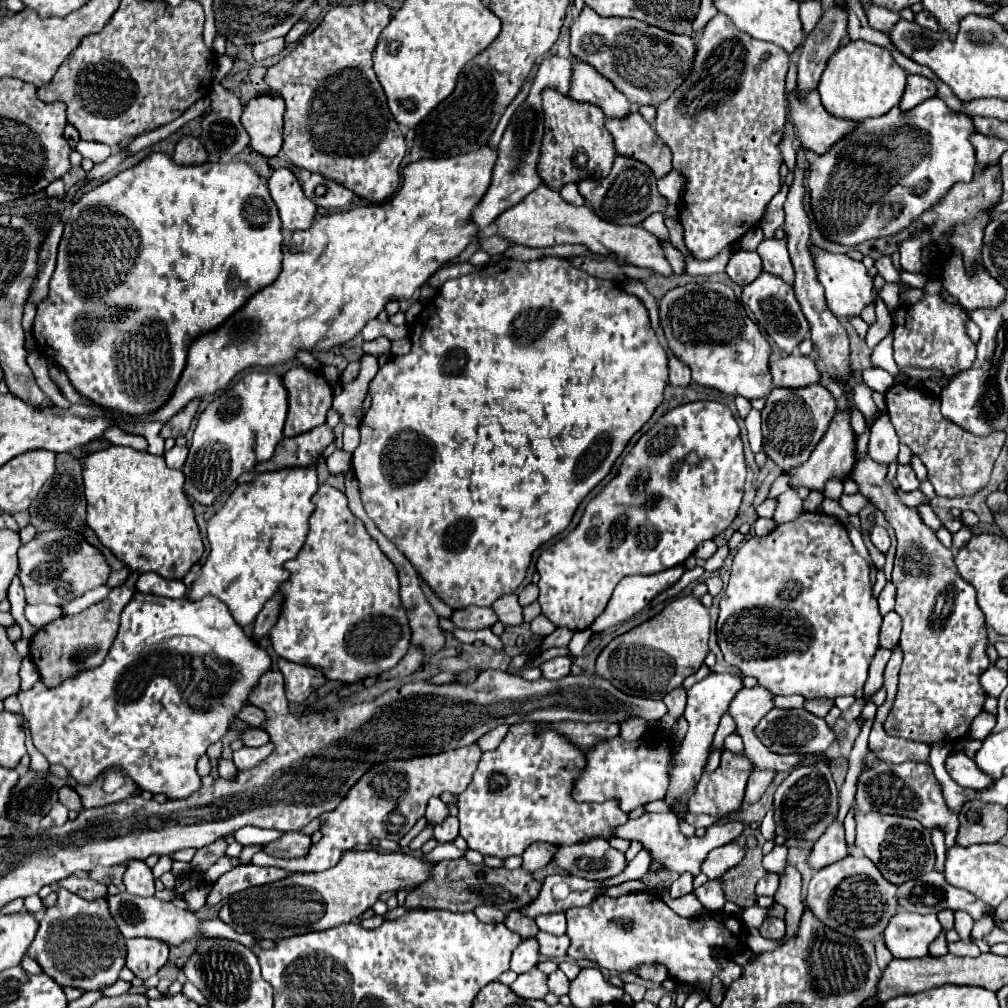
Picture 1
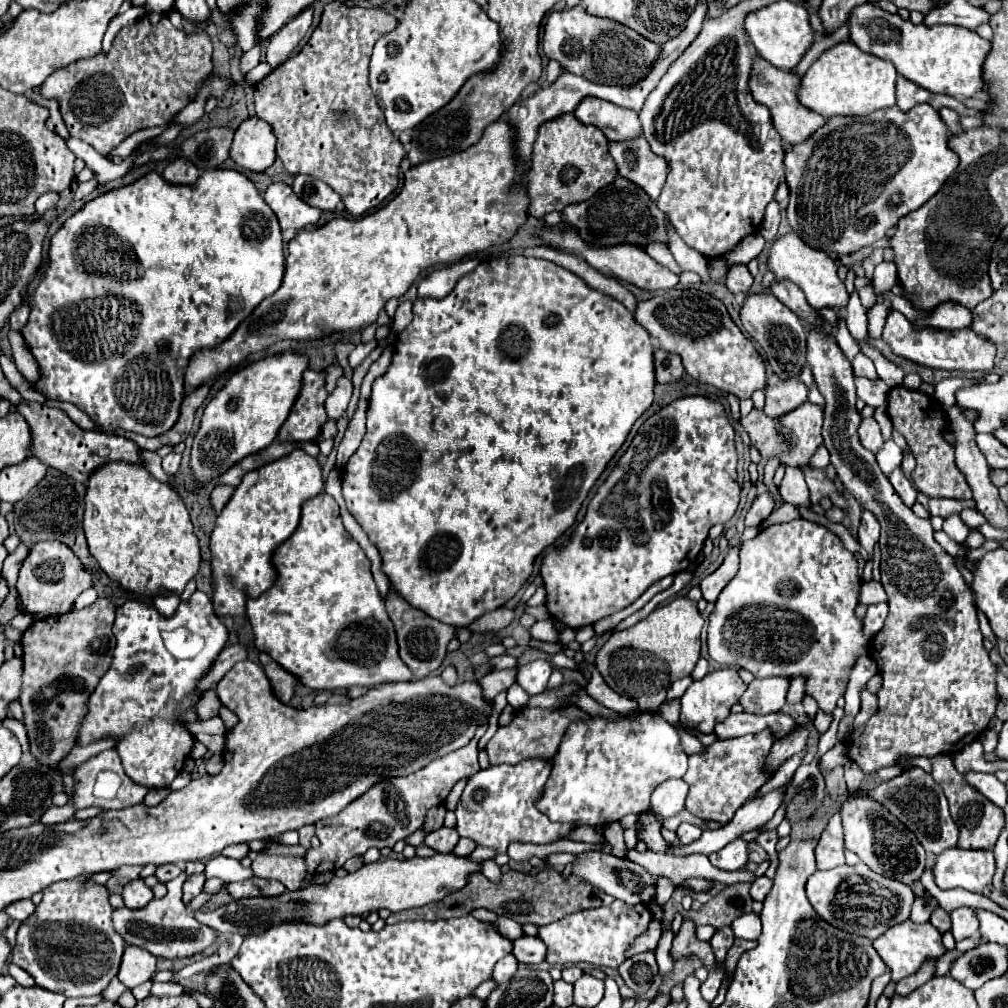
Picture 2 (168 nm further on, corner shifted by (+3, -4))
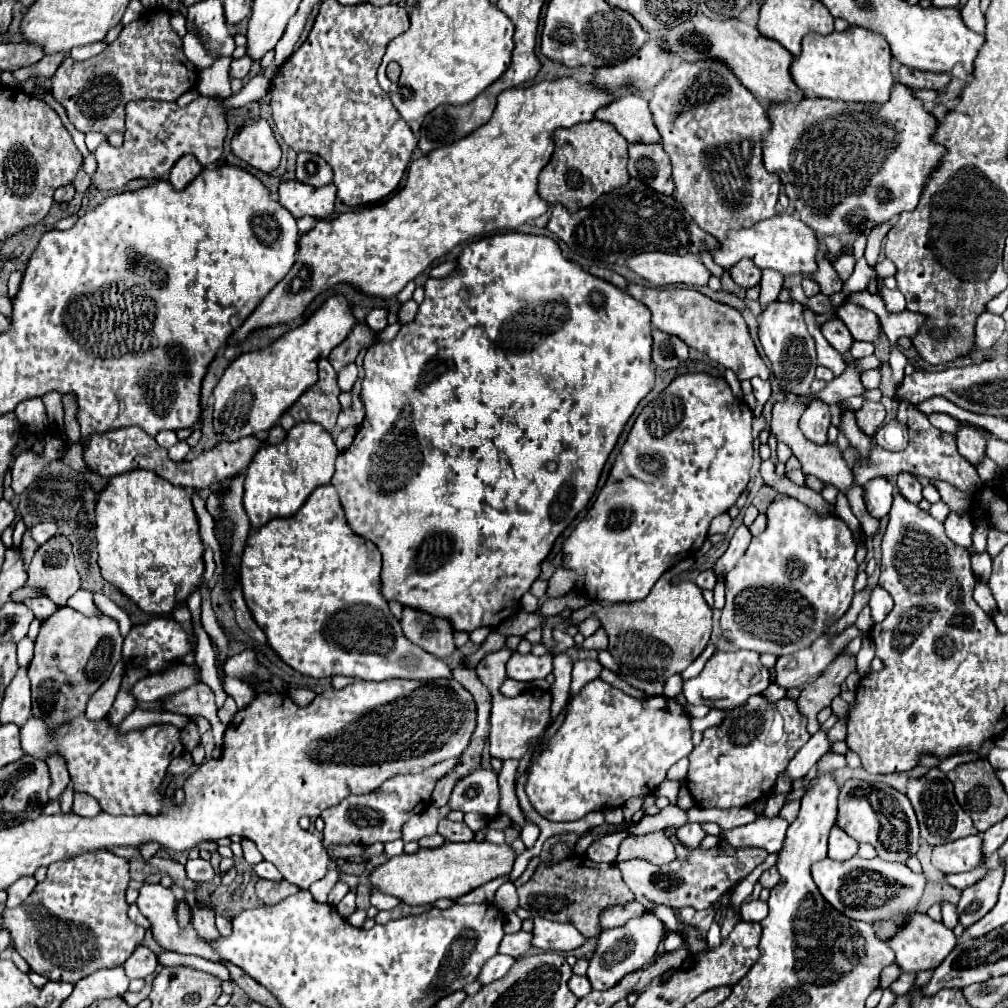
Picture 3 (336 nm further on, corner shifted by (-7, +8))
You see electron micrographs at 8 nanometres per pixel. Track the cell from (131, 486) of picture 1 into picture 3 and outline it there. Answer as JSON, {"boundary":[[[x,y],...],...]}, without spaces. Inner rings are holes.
{"boundary":[[[124,472],[108,478],[108,484],[104,492],[98,492],[96,502],[96,538],[102,576],[132,598],[144,612],[170,614],[178,602],[184,602],[190,592],[202,584],[204,548],[192,500],[186,496],[184,488],[176,488],[152,472]]]}

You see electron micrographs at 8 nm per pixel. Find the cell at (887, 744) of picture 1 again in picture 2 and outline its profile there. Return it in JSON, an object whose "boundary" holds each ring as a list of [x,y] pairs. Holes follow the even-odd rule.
{"boundary":[[[936,756],[932,758],[932,778],[942,786],[948,802],[950,802],[950,814],[954,816],[954,822],[960,828],[960,840],[958,846],[960,848],[982,848],[982,850],[992,850],[1002,828],[1004,828],[1004,812],[1002,808],[998,808],[996,804],[992,804],[990,800],[986,800],[974,786],[970,786],[966,782],[966,776],[956,772],[956,768],[948,762],[948,756]]]}

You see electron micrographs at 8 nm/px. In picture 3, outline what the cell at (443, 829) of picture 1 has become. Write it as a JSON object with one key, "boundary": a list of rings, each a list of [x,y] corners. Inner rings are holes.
{"boundary":[[[448,818],[440,820],[438,834],[444,836],[448,842],[470,842],[474,838],[474,832],[464,822],[452,822]]]}

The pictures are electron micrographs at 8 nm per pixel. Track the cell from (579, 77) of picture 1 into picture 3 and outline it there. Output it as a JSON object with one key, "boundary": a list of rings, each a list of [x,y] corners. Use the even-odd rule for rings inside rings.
{"boundary":[[[626,94],[612,104],[596,110],[596,118],[610,122],[628,142],[660,142],[648,100],[638,94]]]}

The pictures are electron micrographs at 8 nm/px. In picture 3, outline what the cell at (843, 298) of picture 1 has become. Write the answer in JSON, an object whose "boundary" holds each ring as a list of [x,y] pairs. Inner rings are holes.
{"boundary":[[[776,214],[768,220],[760,220],[752,228],[730,232],[726,240],[720,242],[720,250],[712,252],[712,256],[714,262],[722,268],[732,268],[732,264],[740,262],[742,258],[750,258],[758,268],[778,270],[782,276],[794,274],[810,276],[818,272],[816,252],[818,252],[818,238],[800,218],[792,214]]]}

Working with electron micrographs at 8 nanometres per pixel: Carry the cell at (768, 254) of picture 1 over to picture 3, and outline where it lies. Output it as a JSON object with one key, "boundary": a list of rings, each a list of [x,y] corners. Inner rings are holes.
{"boundary":[[[838,316],[830,318],[828,322],[824,322],[822,334],[824,334],[824,338],[826,338],[838,352],[842,352],[842,354],[848,352],[850,346],[852,346],[852,342],[854,342],[850,330],[846,328],[846,324],[844,324]]]}

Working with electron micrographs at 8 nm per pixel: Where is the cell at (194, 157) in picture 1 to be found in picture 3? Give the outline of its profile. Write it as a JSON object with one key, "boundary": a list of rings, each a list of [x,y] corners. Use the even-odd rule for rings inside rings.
{"boundary":[[[182,156],[170,170],[170,178],[168,182],[174,186],[174,188],[184,188],[188,182],[192,182],[200,172],[202,172],[204,166],[198,164],[196,156]]]}

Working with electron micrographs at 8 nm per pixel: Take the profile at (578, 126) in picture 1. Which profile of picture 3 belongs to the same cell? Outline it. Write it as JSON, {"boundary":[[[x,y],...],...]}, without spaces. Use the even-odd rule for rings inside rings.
{"boundary":[[[590,120],[572,128],[558,128],[554,132],[554,154],[540,172],[538,194],[548,204],[562,204],[570,212],[578,212],[580,208],[590,206],[600,194],[628,182],[626,148],[628,142],[616,132],[616,128],[600,120]]]}

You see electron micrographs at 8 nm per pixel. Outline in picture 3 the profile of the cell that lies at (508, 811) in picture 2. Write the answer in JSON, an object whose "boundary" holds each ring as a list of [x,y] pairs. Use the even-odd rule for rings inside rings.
{"boundary":[[[480,768],[462,778],[450,796],[450,808],[460,812],[478,812],[494,820],[500,816],[500,786],[498,772]]]}

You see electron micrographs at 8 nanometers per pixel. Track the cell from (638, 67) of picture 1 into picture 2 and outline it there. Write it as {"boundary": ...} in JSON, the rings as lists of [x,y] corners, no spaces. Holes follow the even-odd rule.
{"boundary":[[[582,6],[556,12],[552,10],[542,36],[542,52],[546,58],[556,60],[566,72],[584,76],[596,84],[632,84],[640,80],[650,64],[658,58],[660,46],[646,40],[632,28],[626,28],[614,20],[588,14]]]}

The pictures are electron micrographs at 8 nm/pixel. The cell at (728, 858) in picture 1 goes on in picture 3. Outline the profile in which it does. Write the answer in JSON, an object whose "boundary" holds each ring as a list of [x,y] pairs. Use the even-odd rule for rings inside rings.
{"boundary":[[[758,816],[756,822],[738,826],[732,830],[722,830],[720,840],[732,844],[732,848],[746,848],[746,846],[758,846],[768,850],[770,854],[780,852],[784,836],[788,830],[788,822],[780,816],[776,818],[764,818]]]}

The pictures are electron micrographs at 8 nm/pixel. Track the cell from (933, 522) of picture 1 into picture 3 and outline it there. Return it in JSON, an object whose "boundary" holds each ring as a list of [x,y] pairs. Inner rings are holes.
{"boundary":[[[972,552],[972,570],[978,578],[978,582],[986,582],[990,578],[990,568],[992,568],[992,558],[988,556],[988,552]]]}

